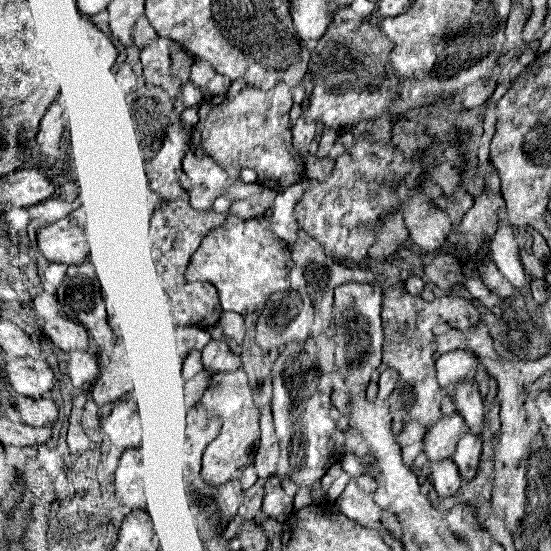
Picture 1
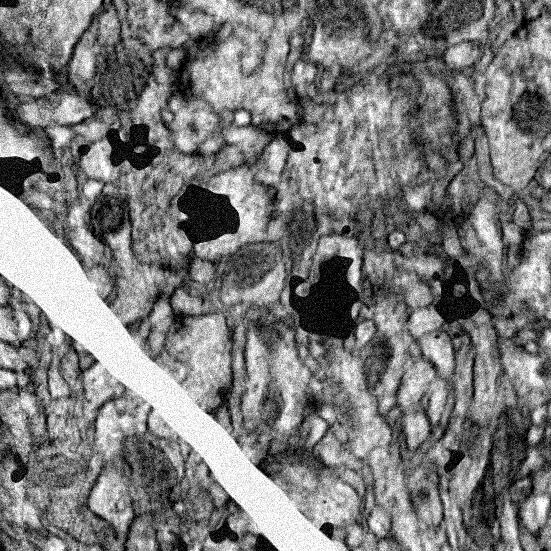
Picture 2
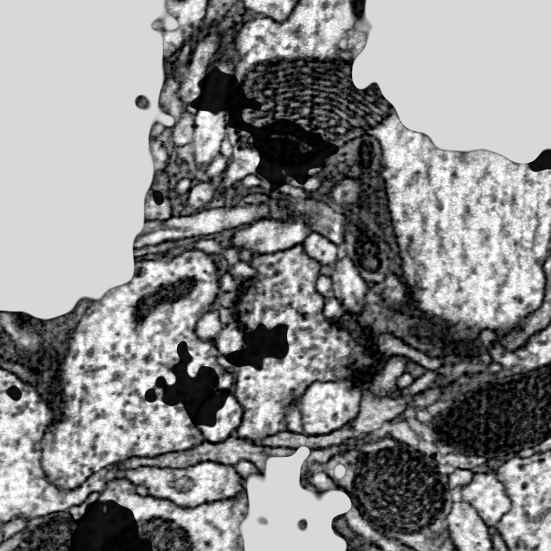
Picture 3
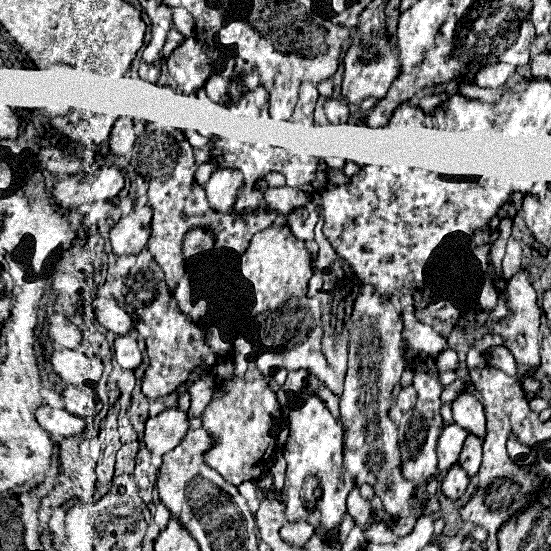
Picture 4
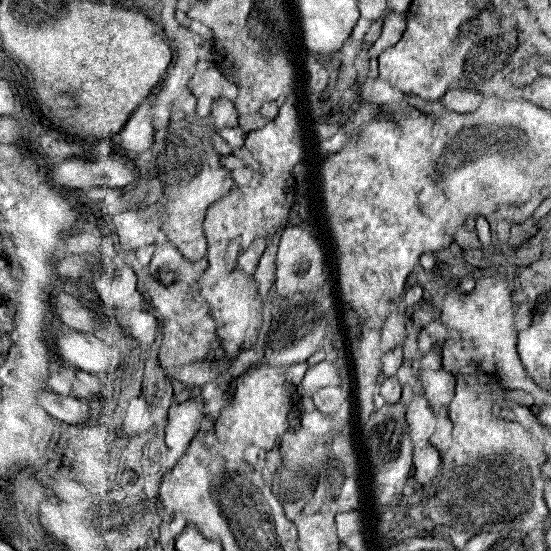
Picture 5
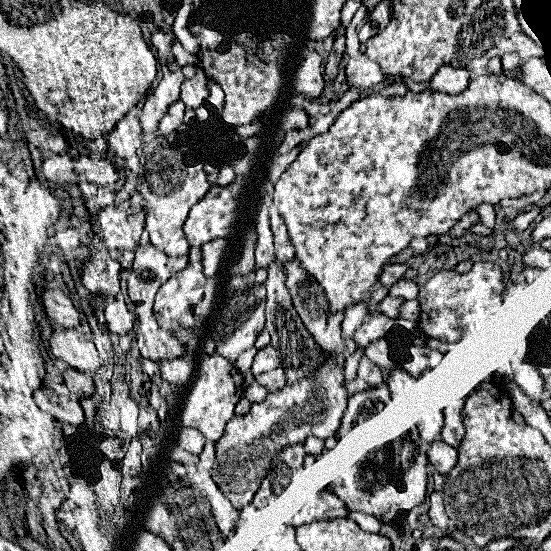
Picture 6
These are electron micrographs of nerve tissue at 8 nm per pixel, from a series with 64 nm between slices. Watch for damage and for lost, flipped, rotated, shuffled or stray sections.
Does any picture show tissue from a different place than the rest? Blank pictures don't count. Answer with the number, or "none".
3

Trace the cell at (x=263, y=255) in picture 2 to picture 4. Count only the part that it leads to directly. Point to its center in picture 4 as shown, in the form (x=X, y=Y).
(x=294, y=336)

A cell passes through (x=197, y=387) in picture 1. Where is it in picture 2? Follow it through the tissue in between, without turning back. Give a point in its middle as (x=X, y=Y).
(x=155, y=342)

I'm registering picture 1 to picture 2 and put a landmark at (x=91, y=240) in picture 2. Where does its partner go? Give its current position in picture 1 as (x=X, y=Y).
(x=63, y=324)

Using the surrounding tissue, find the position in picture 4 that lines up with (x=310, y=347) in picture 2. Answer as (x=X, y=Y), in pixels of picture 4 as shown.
(x=354, y=416)

